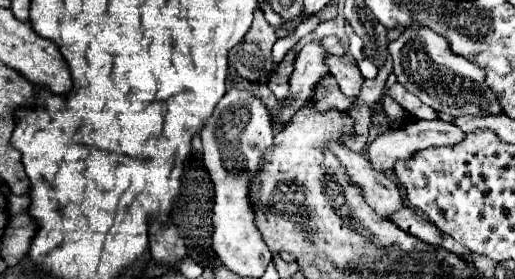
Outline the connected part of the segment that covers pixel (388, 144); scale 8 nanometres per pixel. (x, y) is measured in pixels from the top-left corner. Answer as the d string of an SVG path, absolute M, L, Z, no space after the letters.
M416 120L416 122L406 124L400 130L386 130L384 134L380 134L368 146L364 156L368 158L368 162L372 164L374 170L386 174L386 172L394 170L394 164L398 160L408 160L416 152L422 152L422 150L426 150L430 146L452 146L452 144L460 142L460 138L464 138L464 132L460 128L456 128L454 124L450 124L450 122L444 122L444 120Z

